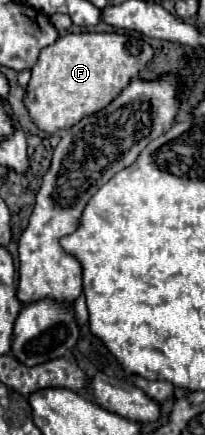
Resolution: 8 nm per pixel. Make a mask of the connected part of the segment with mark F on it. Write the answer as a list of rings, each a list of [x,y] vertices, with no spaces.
[[[65,34],[55,44],[41,50],[37,64],[31,68],[31,80],[25,88],[25,108],[33,124],[53,134],[77,124],[81,118],[99,112],[145,68],[153,48],[141,38],[125,34]]]

